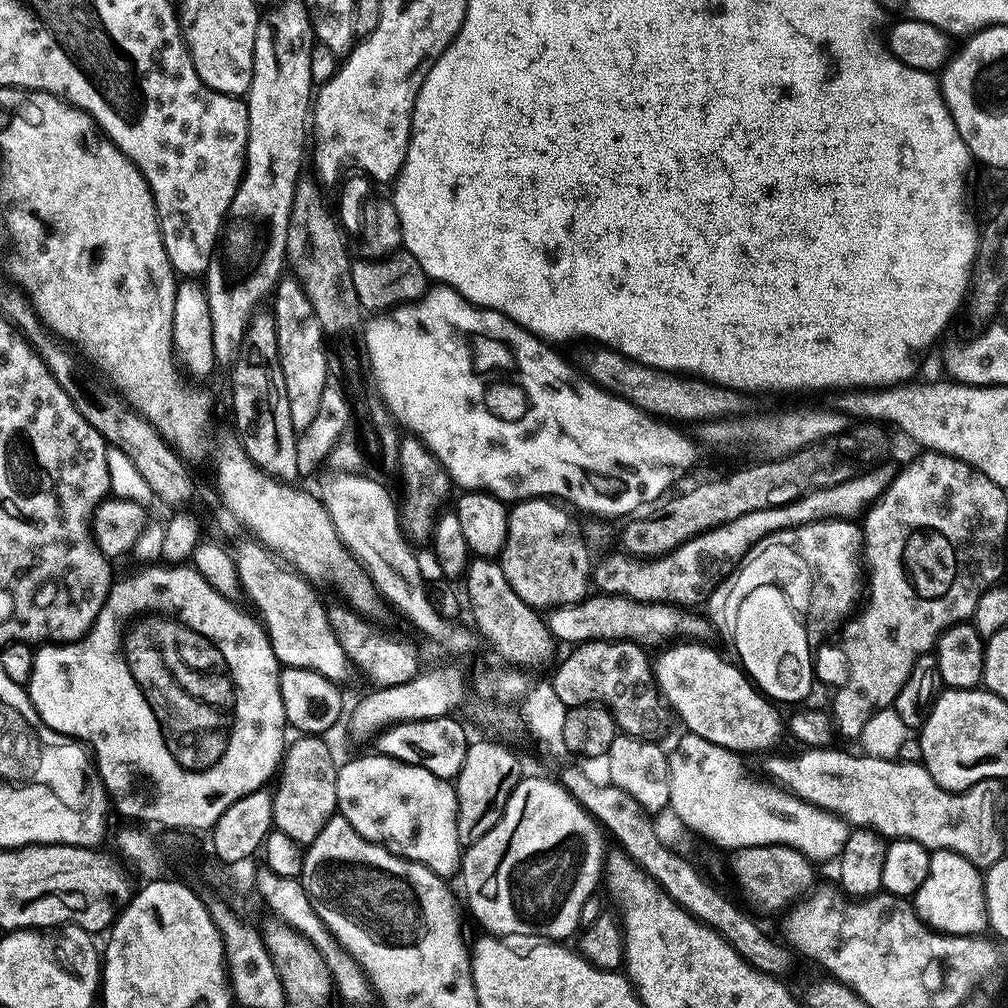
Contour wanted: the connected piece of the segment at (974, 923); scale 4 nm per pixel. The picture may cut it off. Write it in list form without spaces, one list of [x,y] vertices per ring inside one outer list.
[[[950,850],[932,852],[928,858],[928,873],[914,897],[916,915],[933,932],[943,932],[945,936],[974,936],[988,928],[988,915],[984,910],[984,878],[981,869],[976,868],[962,854]]]

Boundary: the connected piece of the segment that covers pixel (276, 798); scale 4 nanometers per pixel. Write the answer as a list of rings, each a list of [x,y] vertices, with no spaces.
[[[304,734],[295,737],[296,740],[289,743],[282,758],[282,765],[278,776],[278,788],[273,791],[272,820],[273,827],[284,834],[301,847],[307,848],[318,836],[318,831],[329,817],[337,811],[337,766],[334,765],[329,749],[327,749],[323,737],[316,734]]]

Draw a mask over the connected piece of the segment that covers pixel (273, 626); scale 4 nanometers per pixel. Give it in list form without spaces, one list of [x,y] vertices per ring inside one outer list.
[[[247,539],[237,542],[232,558],[236,563],[243,595],[248,595],[256,603],[255,611],[262,617],[269,640],[276,646],[284,643],[308,644],[304,648],[303,667],[331,680],[343,682],[348,675],[353,674],[354,668],[330,626],[326,604],[320,601],[319,594],[312,589],[315,587],[299,572],[277,559],[259,540]]]

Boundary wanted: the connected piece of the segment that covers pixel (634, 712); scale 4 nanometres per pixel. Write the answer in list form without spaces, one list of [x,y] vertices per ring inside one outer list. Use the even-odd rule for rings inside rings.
[[[588,640],[575,645],[556,668],[550,681],[567,709],[583,704],[602,704],[609,708],[616,727],[623,735],[648,738],[660,720],[662,698],[654,677],[654,666],[641,645],[633,640]]]

